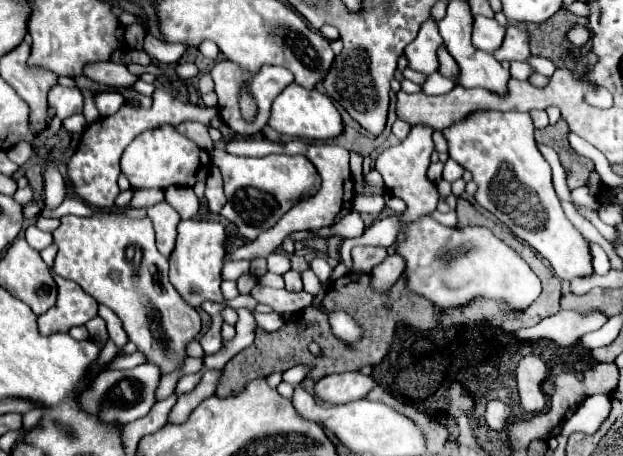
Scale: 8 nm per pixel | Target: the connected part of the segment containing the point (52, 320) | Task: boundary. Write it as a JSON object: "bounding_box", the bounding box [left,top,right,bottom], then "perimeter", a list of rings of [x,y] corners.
{"bounding_box":[38,271,98,335],"perimeter":[[[53,271],[52,276],[58,285],[58,299],[54,307],[38,317],[38,331],[42,335],[68,333],[70,327],[84,325],[96,317],[98,303],[88,293],[84,293],[80,285],[60,279],[60,275]]]}

